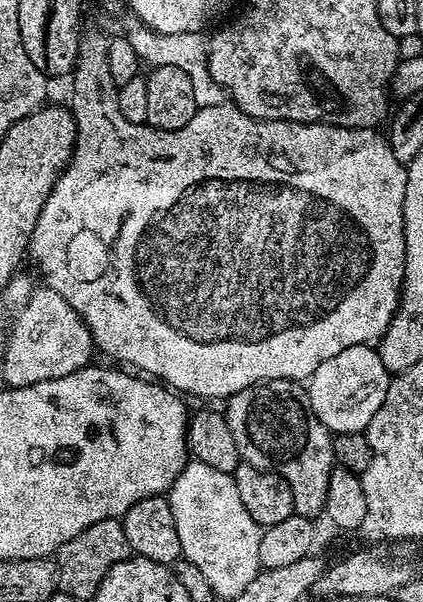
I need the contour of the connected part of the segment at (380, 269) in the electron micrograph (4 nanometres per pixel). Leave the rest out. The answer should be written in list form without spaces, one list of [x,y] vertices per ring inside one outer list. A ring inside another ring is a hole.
[[[87,32],[80,44],[77,65],[72,72],[74,79],[74,94],[70,97],[68,108],[74,115],[74,122],[78,124],[78,138],[74,144],[74,154],[66,165],[66,170],[56,179],[48,199],[44,203],[44,211],[40,211],[40,219],[36,223],[36,231],[32,231],[32,239],[28,250],[29,260],[38,264],[42,272],[41,284],[45,288],[56,291],[60,299],[64,299],[80,315],[80,319],[88,327],[92,335],[97,352],[107,353],[115,357],[123,366],[137,371],[142,375],[149,375],[159,382],[165,383],[171,390],[179,394],[191,393],[194,397],[222,397],[229,399],[234,393],[244,391],[253,385],[261,385],[264,381],[296,381],[305,382],[320,363],[332,359],[332,355],[340,355],[340,351],[348,351],[353,345],[377,346],[386,333],[386,329],[392,323],[394,312],[398,310],[398,301],[402,298],[402,280],[406,270],[406,244],[404,243],[404,191],[406,190],[406,166],[397,161],[392,153],[392,147],[385,136],[381,137],[378,129],[349,129],[348,127],[336,127],[335,125],[321,125],[320,123],[296,123],[295,121],[260,121],[257,117],[250,117],[247,113],[241,113],[237,105],[223,103],[216,106],[204,106],[199,108],[198,114],[188,123],[188,127],[180,127],[176,131],[163,131],[154,129],[151,125],[137,125],[128,123],[124,115],[120,115],[120,103],[118,102],[118,85],[113,82],[109,74],[108,55],[110,42],[107,35],[102,33]]]

